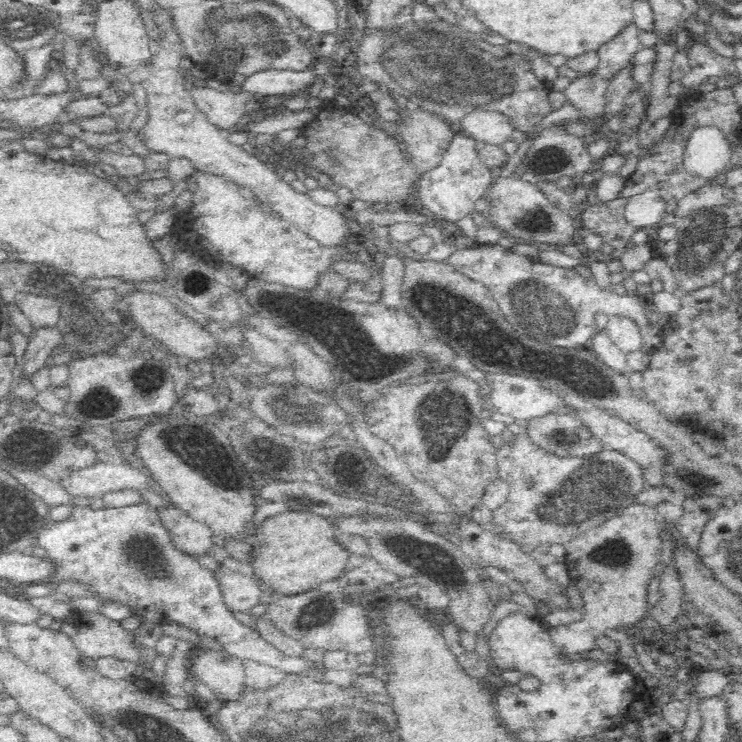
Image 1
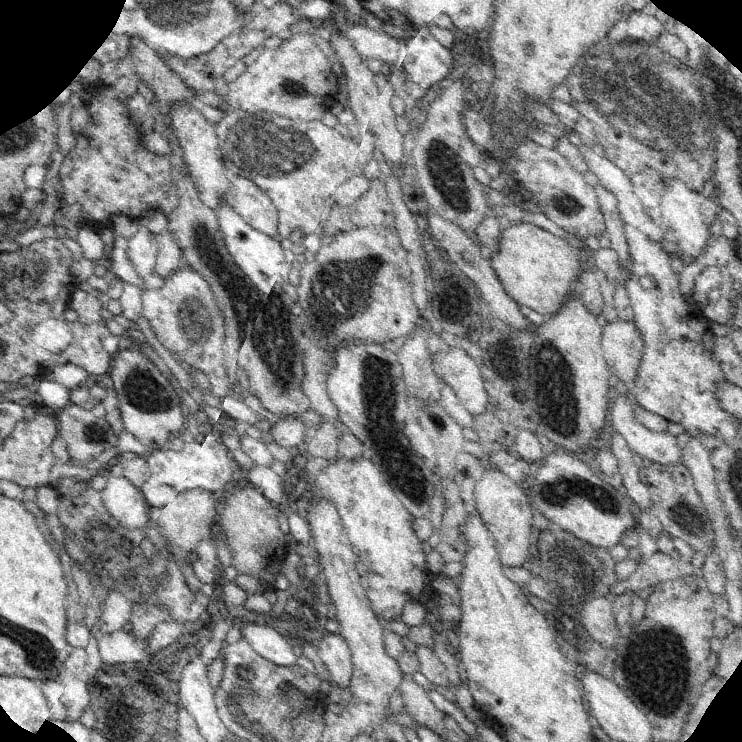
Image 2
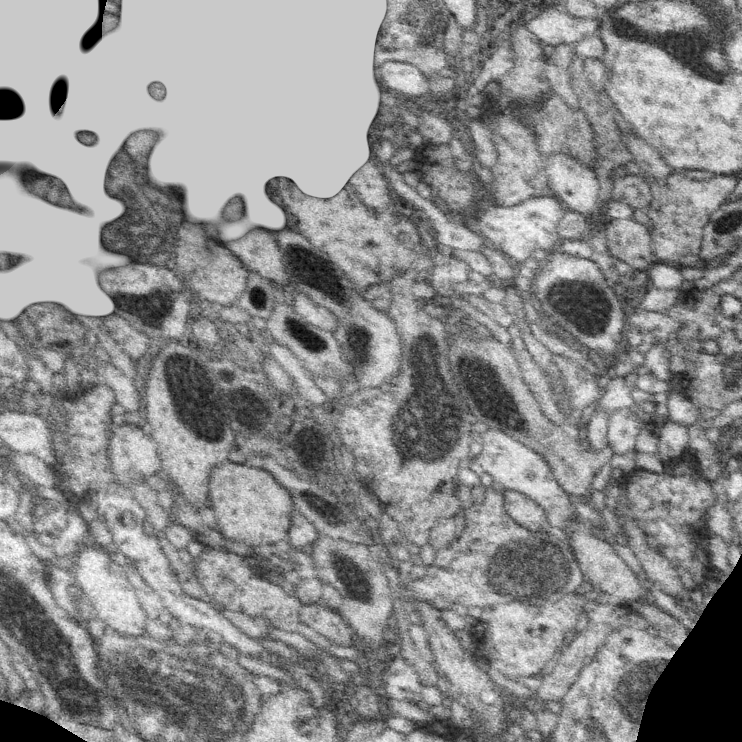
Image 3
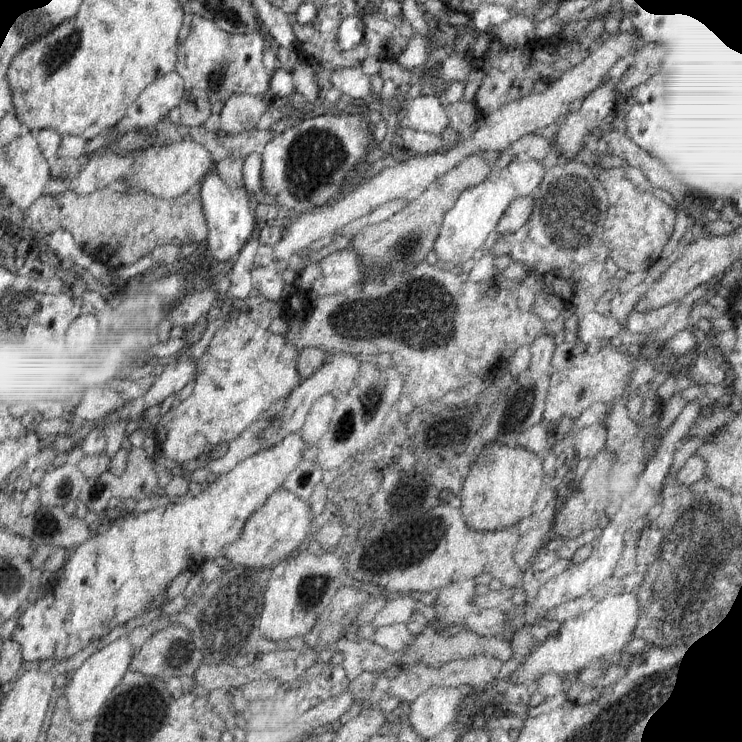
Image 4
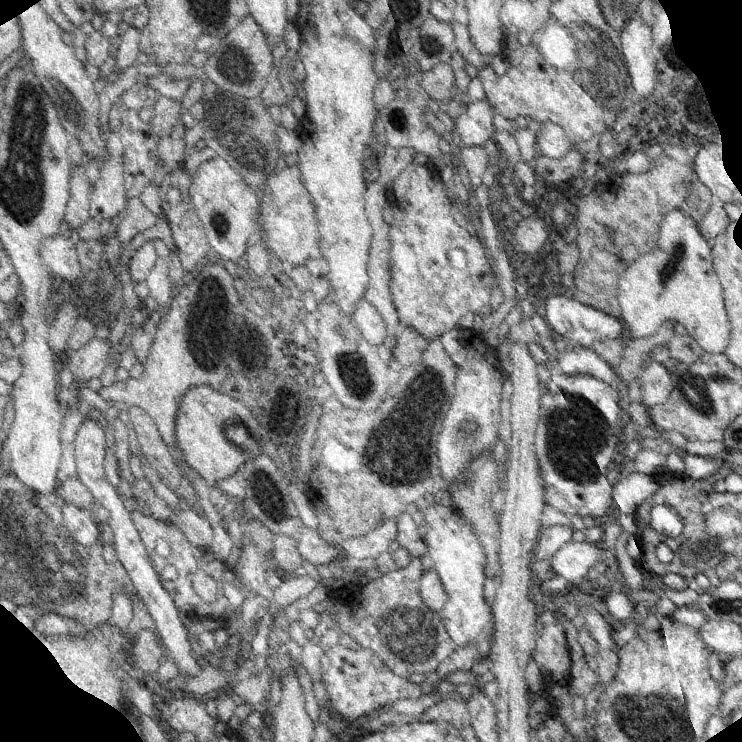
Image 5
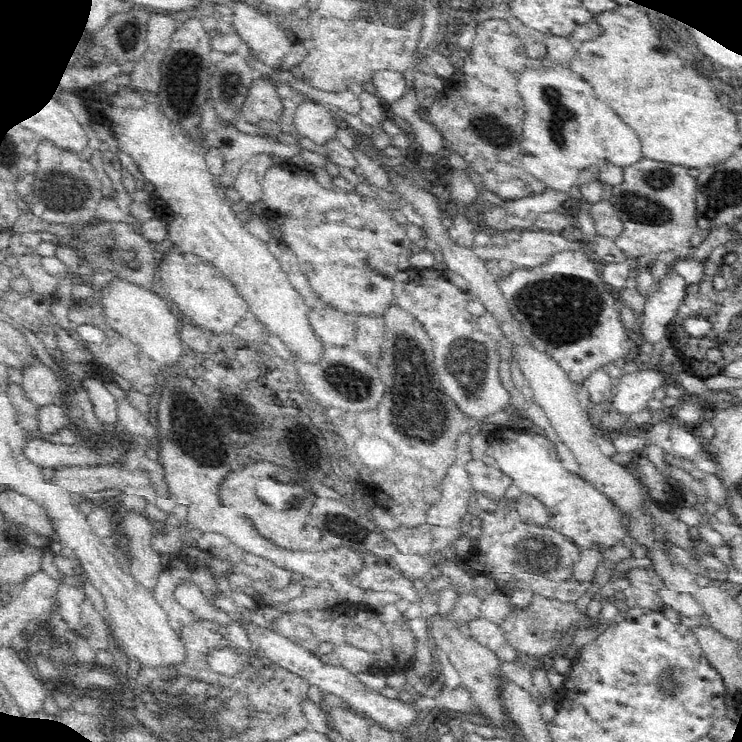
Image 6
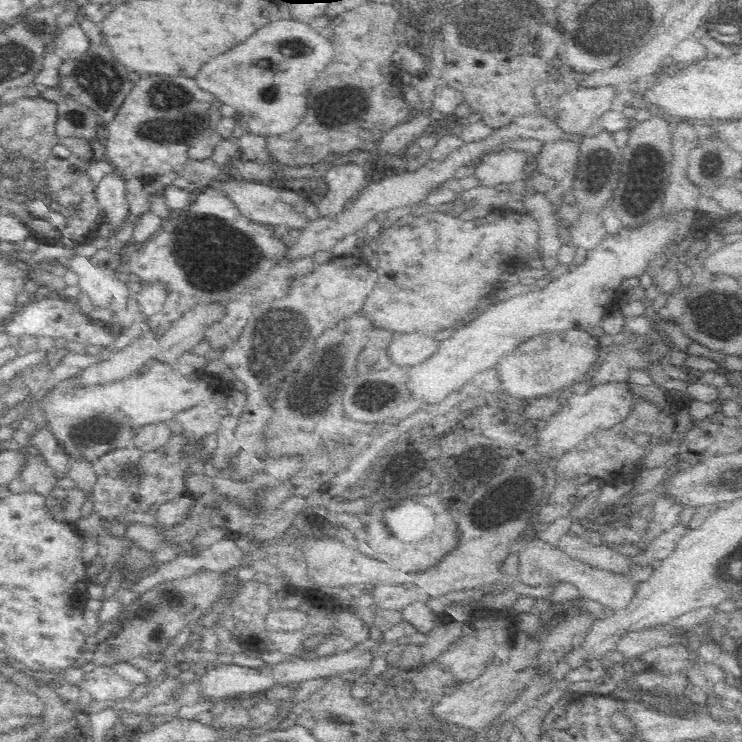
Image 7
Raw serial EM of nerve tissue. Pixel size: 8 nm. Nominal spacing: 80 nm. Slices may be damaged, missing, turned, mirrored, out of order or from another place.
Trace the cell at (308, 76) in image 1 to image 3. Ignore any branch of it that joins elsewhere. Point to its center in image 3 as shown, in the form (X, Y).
(406, 80)

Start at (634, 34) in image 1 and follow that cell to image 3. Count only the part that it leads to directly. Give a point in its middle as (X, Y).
(681, 207)

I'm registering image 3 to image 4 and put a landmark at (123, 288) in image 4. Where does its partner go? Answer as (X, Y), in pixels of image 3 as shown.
(451, 122)

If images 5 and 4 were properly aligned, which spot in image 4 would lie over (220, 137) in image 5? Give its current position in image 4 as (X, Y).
(246, 631)

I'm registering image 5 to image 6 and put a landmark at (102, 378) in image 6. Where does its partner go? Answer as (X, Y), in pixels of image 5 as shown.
(160, 238)

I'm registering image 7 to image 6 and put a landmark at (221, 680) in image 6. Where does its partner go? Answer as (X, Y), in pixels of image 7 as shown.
(403, 710)

